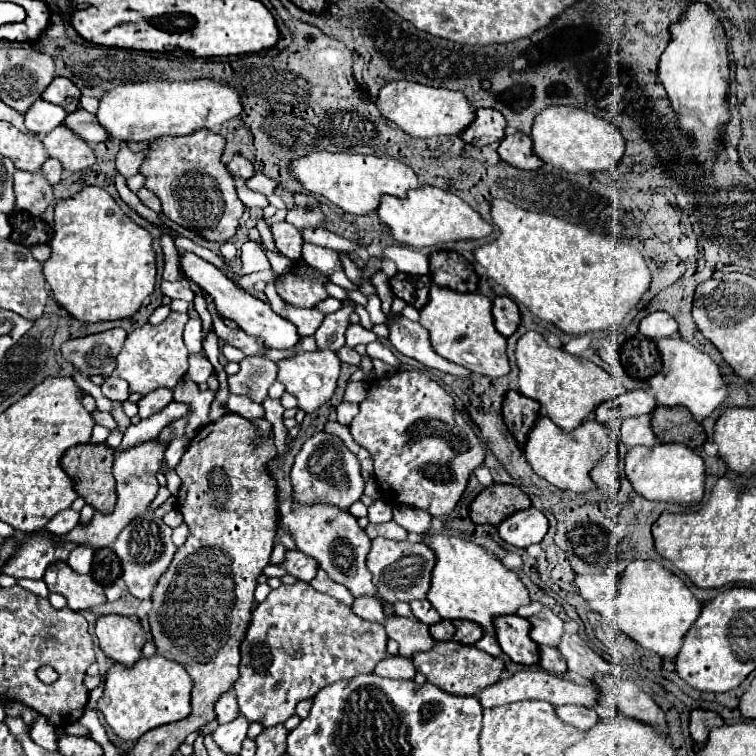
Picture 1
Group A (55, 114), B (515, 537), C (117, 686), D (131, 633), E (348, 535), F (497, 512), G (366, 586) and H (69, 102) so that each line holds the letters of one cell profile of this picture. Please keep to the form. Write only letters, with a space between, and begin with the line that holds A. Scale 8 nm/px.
A
B
C
D
E G
F
H

